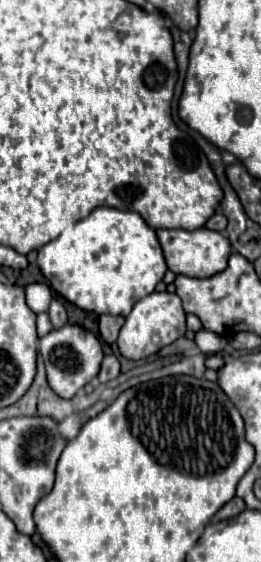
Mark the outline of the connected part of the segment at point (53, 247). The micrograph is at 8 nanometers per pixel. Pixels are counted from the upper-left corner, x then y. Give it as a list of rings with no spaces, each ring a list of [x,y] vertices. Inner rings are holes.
[[[109,206],[95,208],[87,218],[63,230],[55,240],[47,242],[39,250],[37,264],[43,276],[49,280],[49,284],[71,304],[95,314],[115,314],[115,316],[127,316],[141,298],[155,292],[155,286],[163,280],[167,272],[167,264],[155,230],[139,216],[139,212],[117,210]]]

